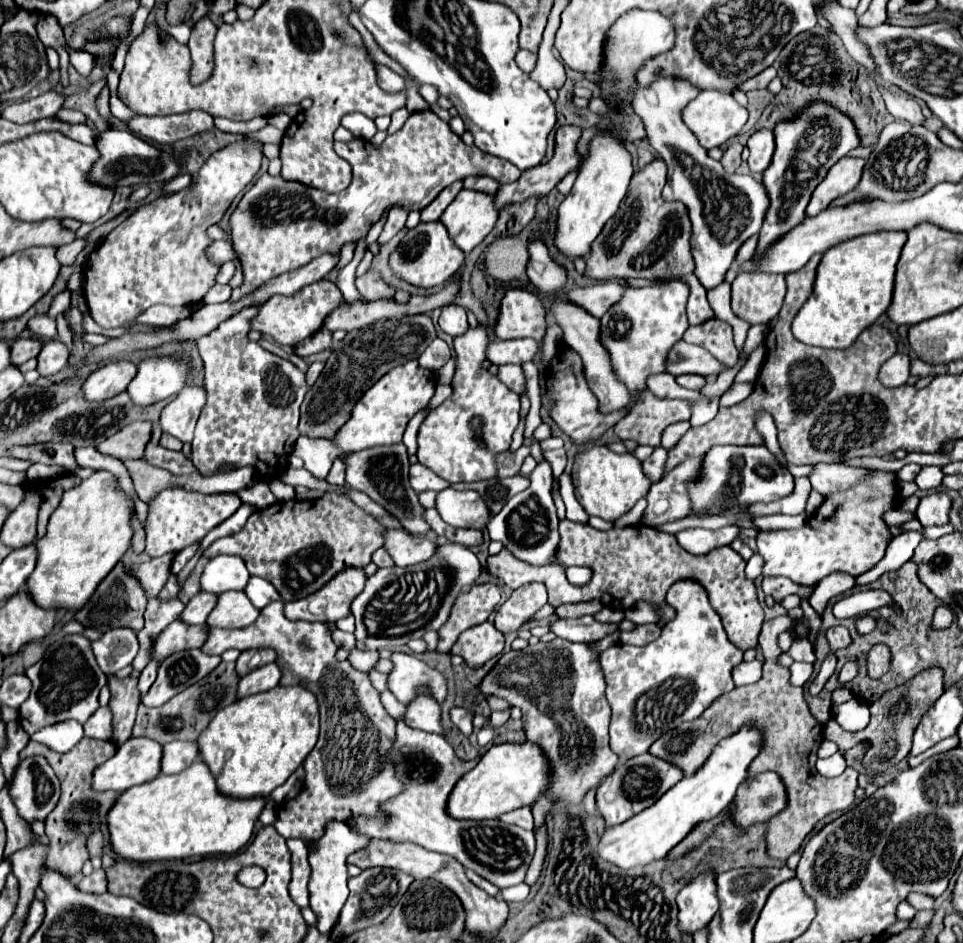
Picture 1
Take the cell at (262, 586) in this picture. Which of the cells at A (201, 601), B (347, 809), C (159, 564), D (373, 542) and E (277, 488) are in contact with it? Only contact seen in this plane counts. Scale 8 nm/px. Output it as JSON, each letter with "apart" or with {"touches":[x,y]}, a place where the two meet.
{"A":"apart","B":{"touches":[270,603]},"C":"apart","D":{"touches":[271,583]},"E":"apart"}

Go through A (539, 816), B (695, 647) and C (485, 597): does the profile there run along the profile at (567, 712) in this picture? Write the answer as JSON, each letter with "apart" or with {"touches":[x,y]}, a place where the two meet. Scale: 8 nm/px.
{"A":{"touches":[552,798]},"B":{"touches":[610,707]},"C":"apart"}

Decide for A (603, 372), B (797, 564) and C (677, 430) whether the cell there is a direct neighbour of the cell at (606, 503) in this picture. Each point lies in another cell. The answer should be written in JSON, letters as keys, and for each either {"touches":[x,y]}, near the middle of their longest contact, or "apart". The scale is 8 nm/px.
{"A":"apart","B":"apart","C":"apart"}

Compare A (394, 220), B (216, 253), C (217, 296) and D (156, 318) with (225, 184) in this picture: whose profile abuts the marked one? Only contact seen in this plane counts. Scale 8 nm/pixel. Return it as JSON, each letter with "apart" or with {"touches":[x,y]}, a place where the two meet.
{"A":"apart","B":{"touches":[209,258]},"C":{"touches":[207,292]},"D":{"touches":[157,304]}}

